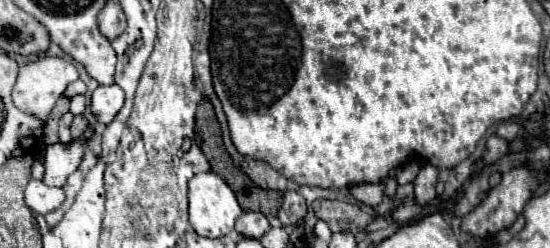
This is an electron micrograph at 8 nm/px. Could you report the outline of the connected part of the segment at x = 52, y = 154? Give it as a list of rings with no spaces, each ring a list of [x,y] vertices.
[[[87,125],[87,129],[77,141],[71,141],[71,143],[57,141],[53,145],[45,145],[44,158],[45,164],[49,165],[49,170],[46,170],[42,181],[53,187],[63,187],[67,177],[79,169],[85,153],[85,145],[93,137],[93,133],[95,129]]]

